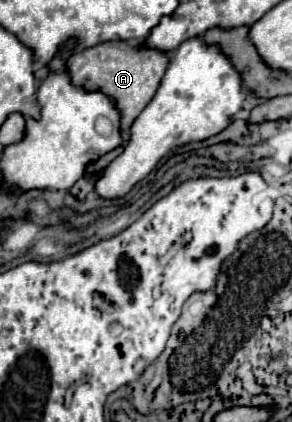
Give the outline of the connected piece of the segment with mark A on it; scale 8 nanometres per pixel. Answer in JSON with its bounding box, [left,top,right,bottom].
[66,41,168,141]

